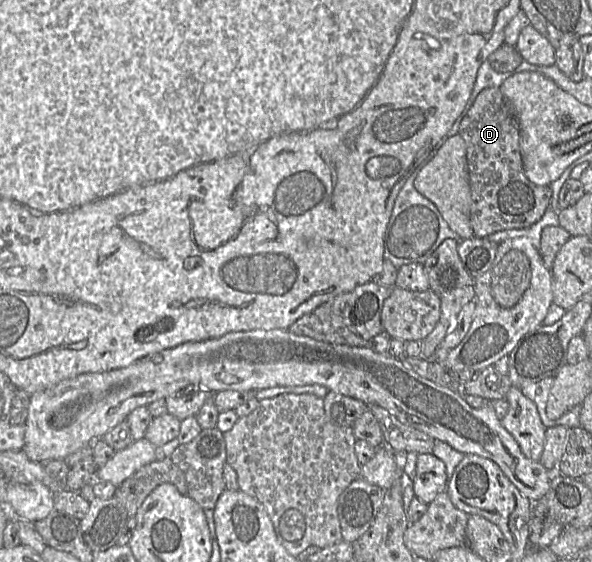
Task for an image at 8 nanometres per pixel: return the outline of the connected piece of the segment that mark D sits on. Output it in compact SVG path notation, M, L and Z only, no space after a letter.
M487 87L479 92L462 117L457 134L466 145L474 236L487 238L498 231L526 229L536 224L550 208L552 190L534 184L526 176L519 127L499 87Z

